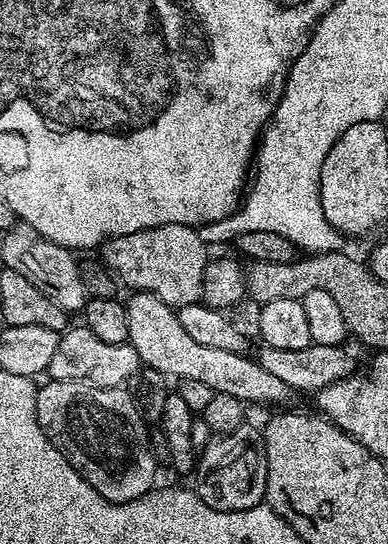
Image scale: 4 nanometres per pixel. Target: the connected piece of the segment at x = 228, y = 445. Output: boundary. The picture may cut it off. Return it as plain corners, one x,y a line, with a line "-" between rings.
242,426
226,436
214,435
208,446
200,449
195,464
195,491
200,500
211,506
211,510
247,510
264,501
267,490
265,437
258,429
256,432
249,427

